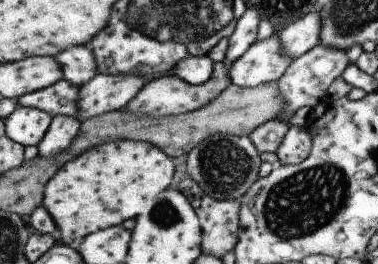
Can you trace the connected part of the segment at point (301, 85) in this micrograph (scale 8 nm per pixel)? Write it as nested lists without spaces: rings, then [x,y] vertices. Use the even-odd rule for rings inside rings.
[[[318,42],[312,49],[305,54],[294,58],[292,65],[288,71],[276,82],[279,83],[281,94],[287,99],[287,106],[280,115],[283,120],[288,120],[297,109],[307,105],[314,110],[324,95],[326,95],[327,87],[331,81],[340,76],[342,71],[348,66],[348,58],[346,51],[340,48],[327,46],[325,43]]]

